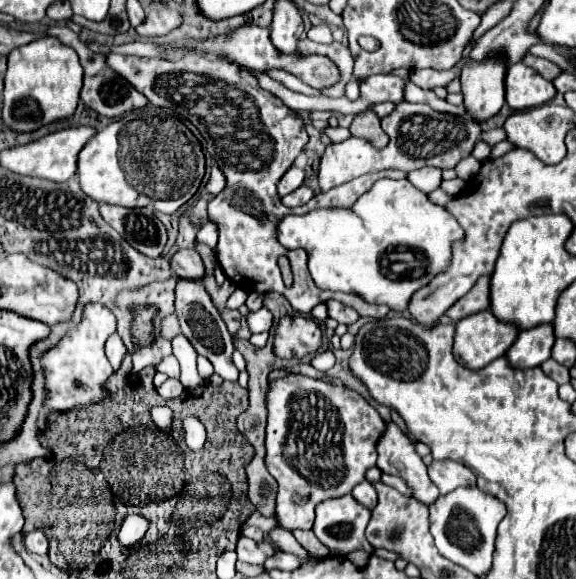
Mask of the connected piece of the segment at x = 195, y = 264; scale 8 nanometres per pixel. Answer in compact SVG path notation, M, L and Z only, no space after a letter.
M179 249L171 257L171 269L181 279L201 279L205 273L199 253L193 249Z

